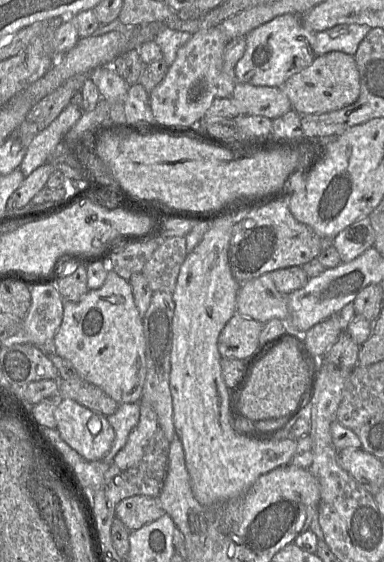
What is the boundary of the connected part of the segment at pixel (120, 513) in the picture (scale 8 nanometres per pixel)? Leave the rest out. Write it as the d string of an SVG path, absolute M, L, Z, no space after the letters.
M135 495L120 501L115 508L115 516L127 529L135 531L166 514L158 497Z

